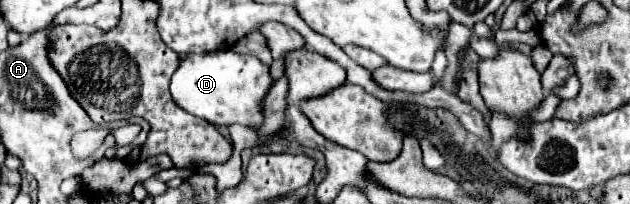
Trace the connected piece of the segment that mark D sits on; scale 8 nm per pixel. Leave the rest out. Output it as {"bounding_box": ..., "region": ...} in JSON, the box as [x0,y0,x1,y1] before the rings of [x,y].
{"bounding_box":[172,50,272,128],"region":[[[216,50],[208,54],[188,54],[182,58],[178,70],[172,76],[174,102],[198,118],[208,120],[214,126],[242,124],[258,128],[264,122],[262,100],[272,86],[270,66],[262,64],[256,56],[238,54],[232,50]]]}

